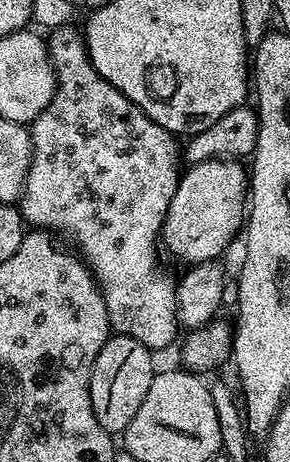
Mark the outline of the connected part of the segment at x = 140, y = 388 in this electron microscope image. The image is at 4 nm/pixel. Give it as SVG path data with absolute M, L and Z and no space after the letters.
M111 334L94 362L90 374L90 396L92 397L92 413L96 413L96 421L108 432L121 433L136 417L136 409L144 405L144 397L148 397L148 389L156 374L155 356L150 348L145 347L127 335Z

